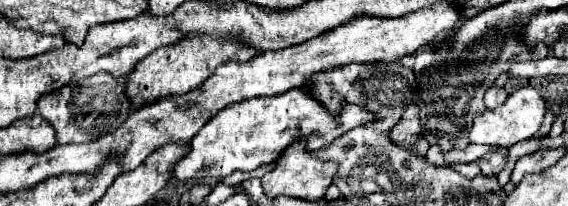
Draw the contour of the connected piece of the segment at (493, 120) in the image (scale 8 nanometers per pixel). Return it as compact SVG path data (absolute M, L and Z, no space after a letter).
M531 86L517 88L507 98L507 102L503 106L497 106L493 110L485 110L481 116L477 116L473 120L473 126L469 130L469 142L471 144L493 144L493 146L509 148L521 140L535 136L543 124L545 112L547 112L547 102L543 100L543 96L535 88L531 88Z

